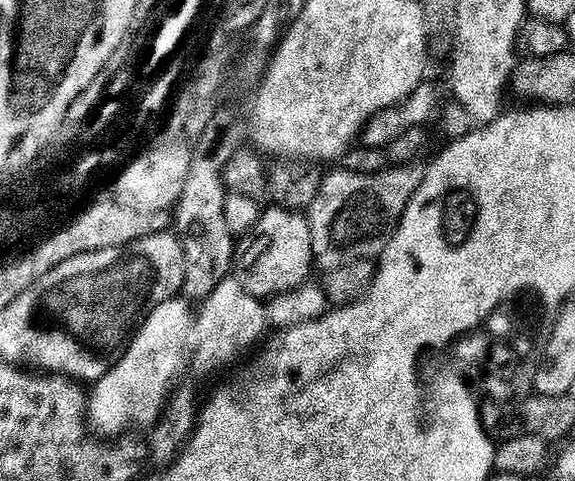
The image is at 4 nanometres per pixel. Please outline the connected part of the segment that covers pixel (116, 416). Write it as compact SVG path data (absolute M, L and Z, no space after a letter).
M235 279L223 281L197 308L200 309L197 313L191 308L195 309L187 300L173 299L148 316L140 332L133 336L132 345L124 358L101 381L95 382L93 389L96 390L90 393L90 425L93 430L96 428L98 432L105 433L108 439L119 438L132 428L151 430L160 420L164 404L177 384L175 381L187 371L192 360L204 369L224 369L239 357L247 358L265 340L264 329L269 328L265 306L261 298L251 297Z

